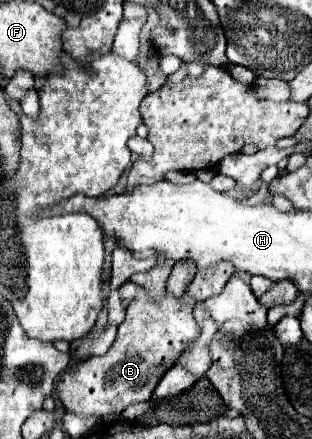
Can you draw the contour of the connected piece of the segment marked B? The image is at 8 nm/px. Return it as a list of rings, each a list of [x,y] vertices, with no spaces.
[[[138,289],[136,299],[126,309],[126,319],[118,325],[118,337],[102,357],[90,357],[80,361],[76,369],[62,375],[56,393],[68,413],[84,417],[118,415],[128,405],[148,401],[160,377],[182,355],[188,341],[196,339],[198,325],[192,309],[180,299],[164,293],[160,301],[154,301],[146,289]]]

